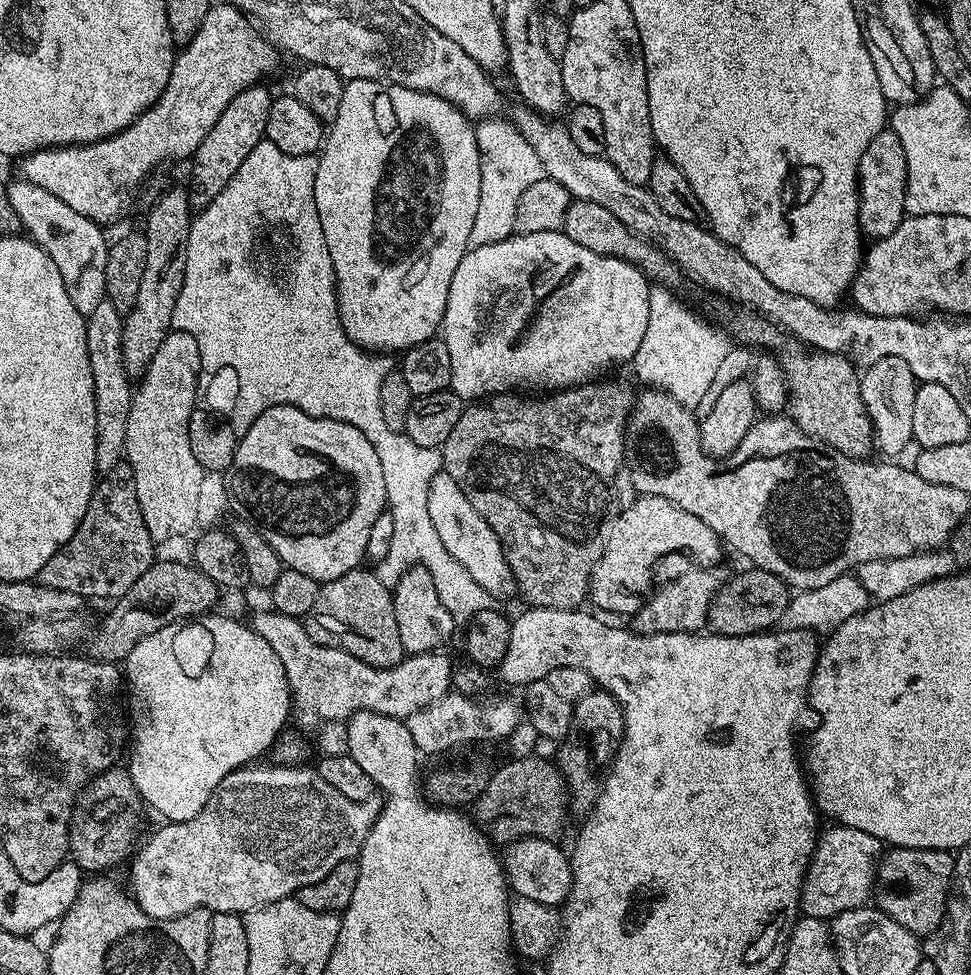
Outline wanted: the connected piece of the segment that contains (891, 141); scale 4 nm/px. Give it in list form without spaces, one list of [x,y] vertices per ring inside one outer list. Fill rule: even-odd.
[[[885,130],[866,146],[866,154],[860,159],[860,175],[858,187],[860,189],[860,230],[865,237],[872,236],[873,241],[886,238],[898,230],[898,226],[906,218],[904,199],[908,185],[908,167],[906,154],[902,150],[902,142],[898,134]]]

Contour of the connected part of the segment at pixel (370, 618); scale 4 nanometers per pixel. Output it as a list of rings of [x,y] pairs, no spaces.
[[[361,566],[342,574],[342,578],[323,581],[302,623],[316,644],[340,648],[375,668],[389,668],[406,655],[402,638],[398,638],[398,618],[394,618],[393,589],[366,568]]]

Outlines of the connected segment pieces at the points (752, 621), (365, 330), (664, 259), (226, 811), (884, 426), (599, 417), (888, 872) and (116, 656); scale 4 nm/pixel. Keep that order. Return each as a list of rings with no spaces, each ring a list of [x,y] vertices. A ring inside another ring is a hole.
[[[749,567],[749,572],[740,572],[736,577],[725,579],[716,591],[716,597],[708,611],[707,627],[717,636],[754,636],[757,632],[766,632],[779,625],[782,614],[790,599],[790,589],[782,578],[770,574],[764,568]]]
[[[350,80],[345,83],[342,90],[342,110],[338,110],[338,118],[330,121],[330,127],[326,132],[326,139],[322,145],[322,151],[318,156],[316,166],[316,177],[314,178],[314,202],[318,210],[318,218],[322,222],[322,234],[326,238],[326,250],[330,250],[330,262],[334,266],[336,275],[336,297],[338,298],[338,310],[342,318],[342,326],[346,330],[348,338],[373,354],[400,354],[405,350],[433,339],[437,335],[438,329],[444,322],[444,311],[446,310],[446,298],[450,294],[450,278],[454,278],[454,270],[458,270],[458,262],[462,262],[465,252],[468,251],[468,239],[470,230],[474,230],[474,214],[478,214],[478,194],[480,193],[480,151],[476,141],[476,130],[473,121],[459,112],[457,108],[446,98],[435,96],[429,92],[419,92],[403,88],[397,84],[386,84],[383,80]]]
[[[573,199],[566,210],[562,231],[572,243],[586,246],[586,250],[594,250],[594,254],[613,256],[628,266],[637,264],[656,284],[669,284],[672,287],[669,289],[676,290],[682,281],[680,268],[667,254],[649,240],[644,240],[637,232],[631,232],[618,218],[614,218],[614,214],[610,214],[610,210],[606,210],[606,206],[598,206],[598,202]]]
[[[245,766],[237,772],[231,772],[214,790],[210,802],[193,818],[186,822],[165,823],[165,828],[160,828],[144,844],[144,849],[140,853],[135,853],[136,861],[132,864],[132,888],[131,895],[141,910],[152,916],[155,920],[173,920],[176,916],[186,914],[195,908],[207,908],[209,912],[234,912],[237,914],[247,914],[256,908],[261,908],[267,904],[273,904],[279,900],[287,900],[295,897],[296,891],[302,886],[310,886],[310,882],[318,882],[318,878],[326,878],[338,862],[356,860],[360,855],[360,848],[366,842],[366,838],[372,829],[378,815],[378,808],[375,803],[363,800],[354,802],[350,798],[338,794],[330,782],[322,782],[322,778],[311,767],[305,766],[271,766],[272,768],[256,768],[260,766]]]
[[[889,356],[881,361],[872,363],[861,373],[860,389],[864,408],[870,417],[875,430],[876,446],[894,458],[913,441],[914,424],[914,394],[918,387],[916,376],[910,366],[902,358]]]
[[[600,378],[595,382],[589,382],[586,384],[580,384],[577,388],[565,388],[563,390],[553,391],[551,394],[540,394],[540,396],[535,400],[535,395],[532,394],[501,394],[499,396],[494,396],[488,399],[485,399],[483,402],[472,402],[465,407],[462,418],[458,418],[457,424],[454,426],[454,430],[450,430],[450,438],[446,438],[444,447],[442,449],[442,468],[443,471],[450,474],[450,478],[454,478],[454,482],[458,482],[458,486],[462,490],[462,494],[466,494],[466,498],[470,502],[470,506],[474,506],[474,510],[478,510],[478,514],[482,514],[482,518],[486,518],[488,525],[494,530],[494,534],[500,539],[500,545],[504,551],[504,557],[506,562],[510,566],[512,571],[512,578],[514,581],[515,591],[518,593],[521,592],[522,595],[528,599],[527,603],[529,605],[535,606],[537,608],[574,608],[579,609],[580,604],[583,600],[587,601],[590,596],[590,585],[592,582],[592,571],[594,566],[602,558],[604,553],[604,547],[608,541],[608,529],[612,526],[612,521],[614,519],[612,512],[612,504],[608,499],[612,496],[612,483],[616,480],[616,475],[621,475],[622,465],[626,460],[626,445],[624,443],[624,433],[628,426],[628,415],[632,413],[632,406],[634,403],[634,392],[631,392],[624,384],[619,384],[616,380],[604,380],[608,378]]]
[[[889,847],[881,855],[876,870],[875,907],[894,918],[898,926],[906,926],[906,930],[910,930],[918,938],[929,936],[934,930],[938,930],[944,917],[955,865],[951,851]]]
[[[176,560],[152,563],[129,592],[111,605],[113,608],[105,614],[100,629],[87,637],[86,644],[92,647],[91,655],[98,660],[123,662],[142,638],[150,638],[150,634],[162,630],[162,626],[211,613],[216,599],[222,595],[221,589],[202,569],[188,564],[179,564]]]

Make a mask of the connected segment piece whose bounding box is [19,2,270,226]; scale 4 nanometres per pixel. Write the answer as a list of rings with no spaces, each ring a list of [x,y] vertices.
[[[230,2],[213,3],[212,9],[206,14],[202,27],[190,43],[177,51],[176,61],[170,70],[170,82],[166,82],[166,90],[154,102],[154,106],[142,113],[126,130],[106,137],[94,144],[72,144],[68,148],[43,148],[41,152],[29,152],[19,161],[19,175],[34,186],[42,186],[42,190],[50,190],[56,198],[62,198],[66,206],[78,210],[95,224],[109,226],[124,212],[128,204],[128,191],[136,188],[159,164],[167,160],[184,160],[195,157],[198,146],[206,134],[210,134],[210,126],[218,122],[222,110],[242,94],[251,84],[261,79],[260,75],[268,68],[267,54],[270,44],[263,35],[256,36],[257,29],[250,23],[249,17]]]

